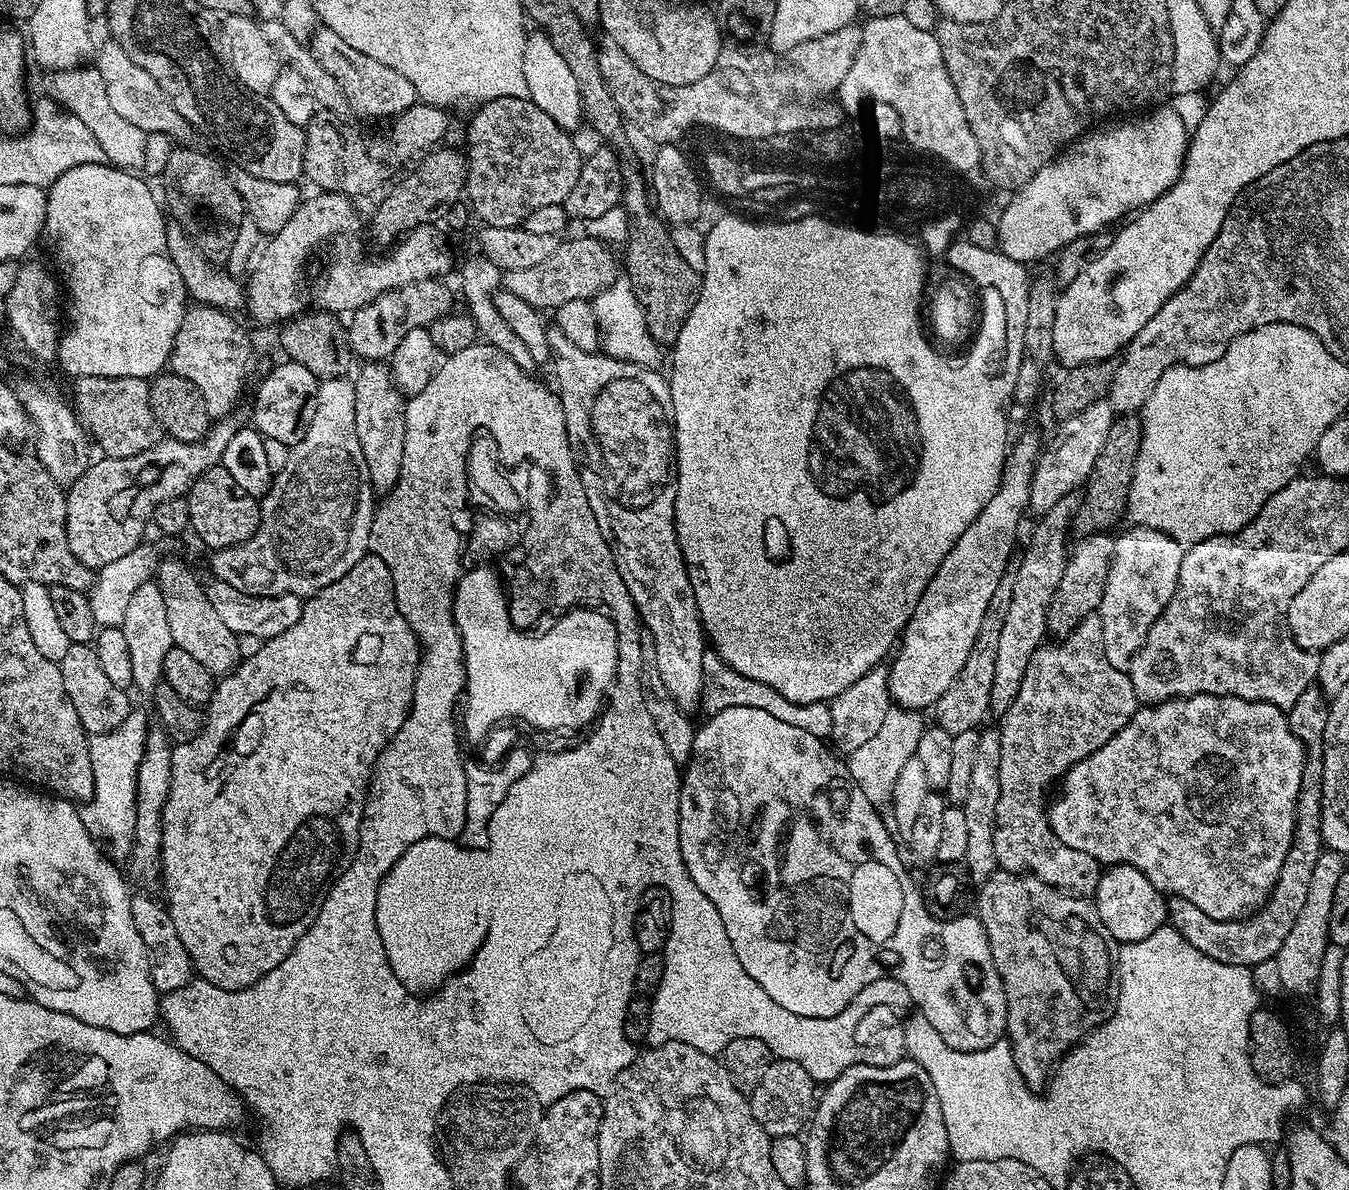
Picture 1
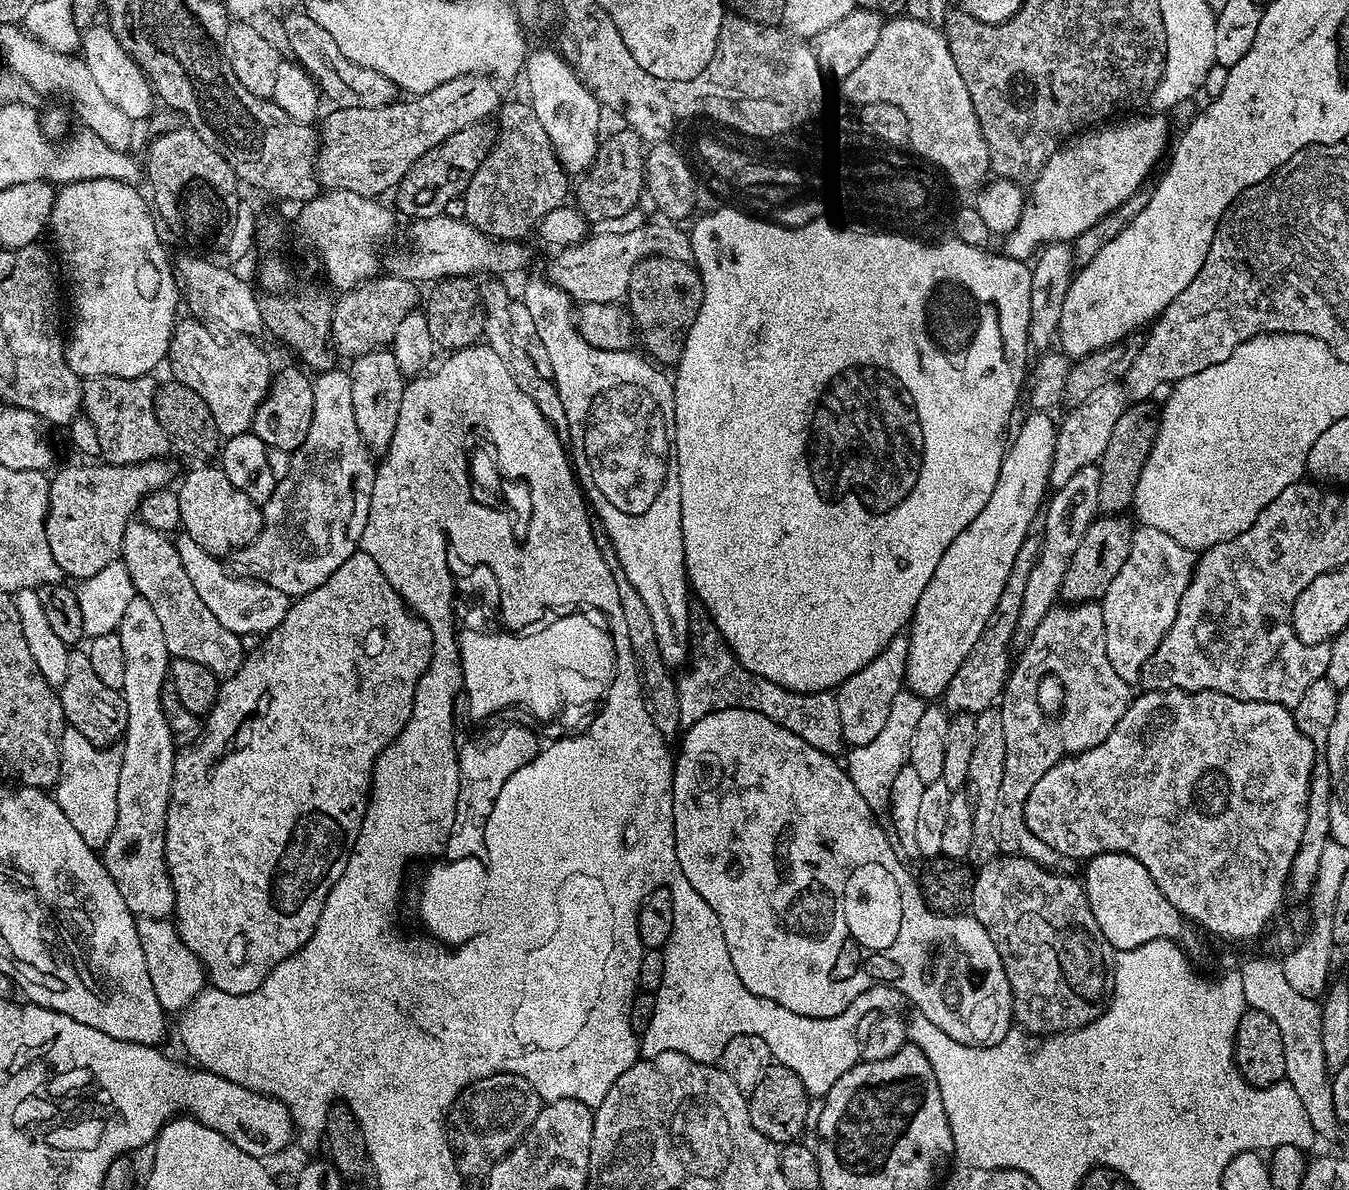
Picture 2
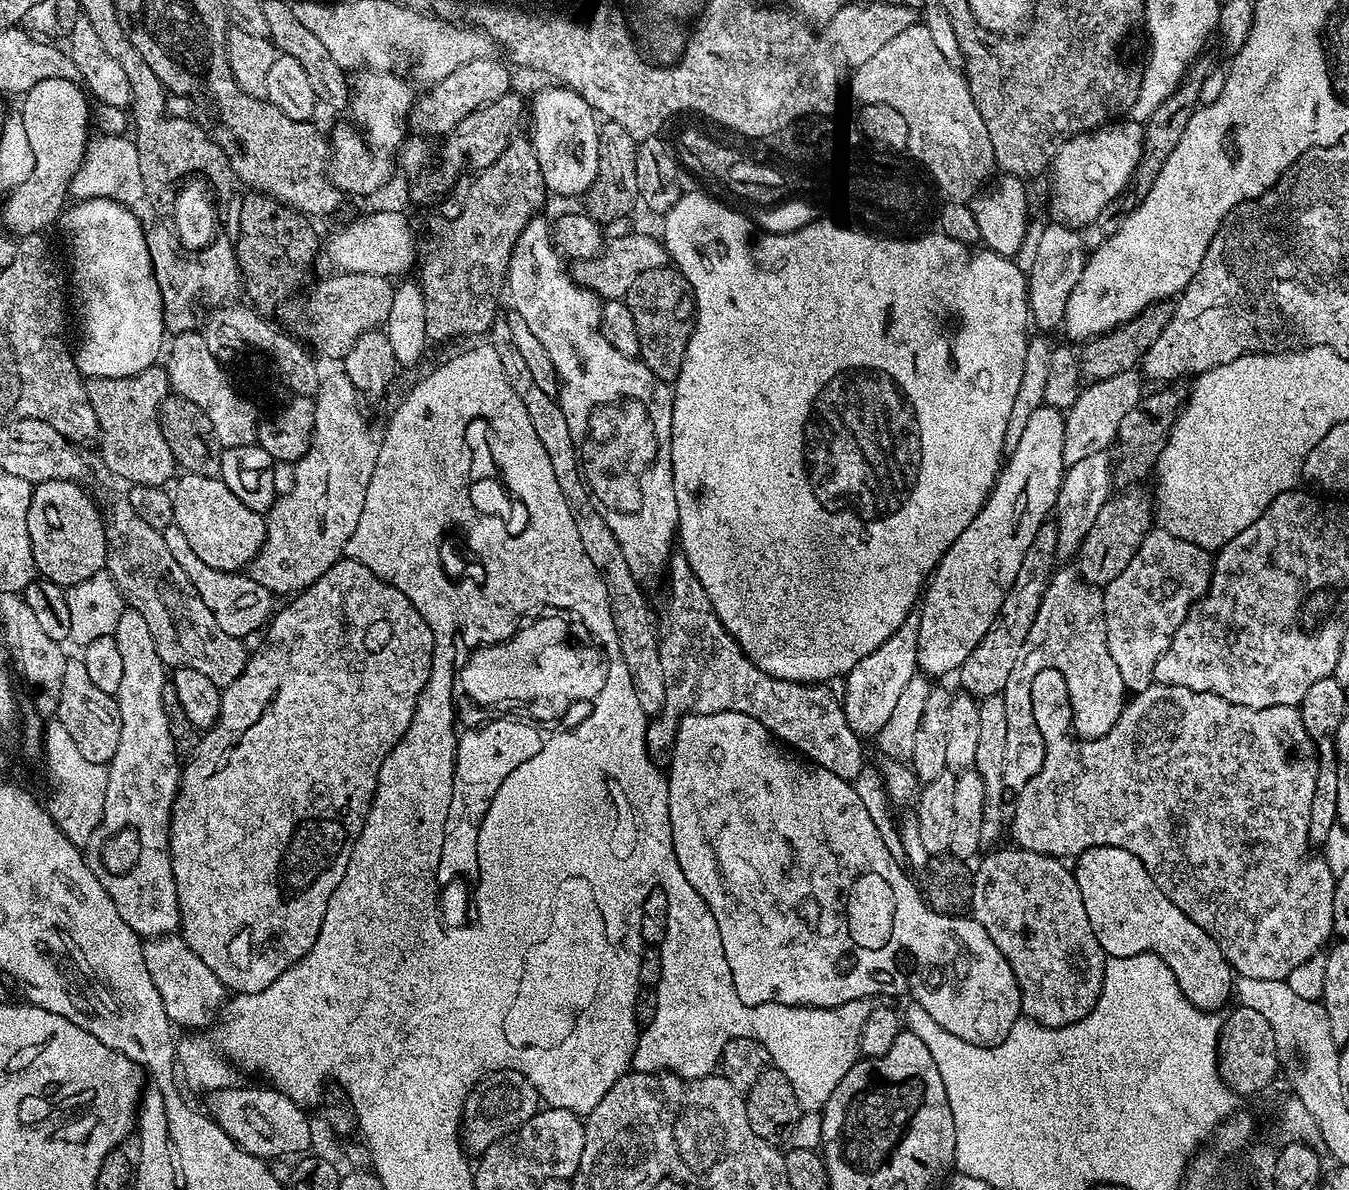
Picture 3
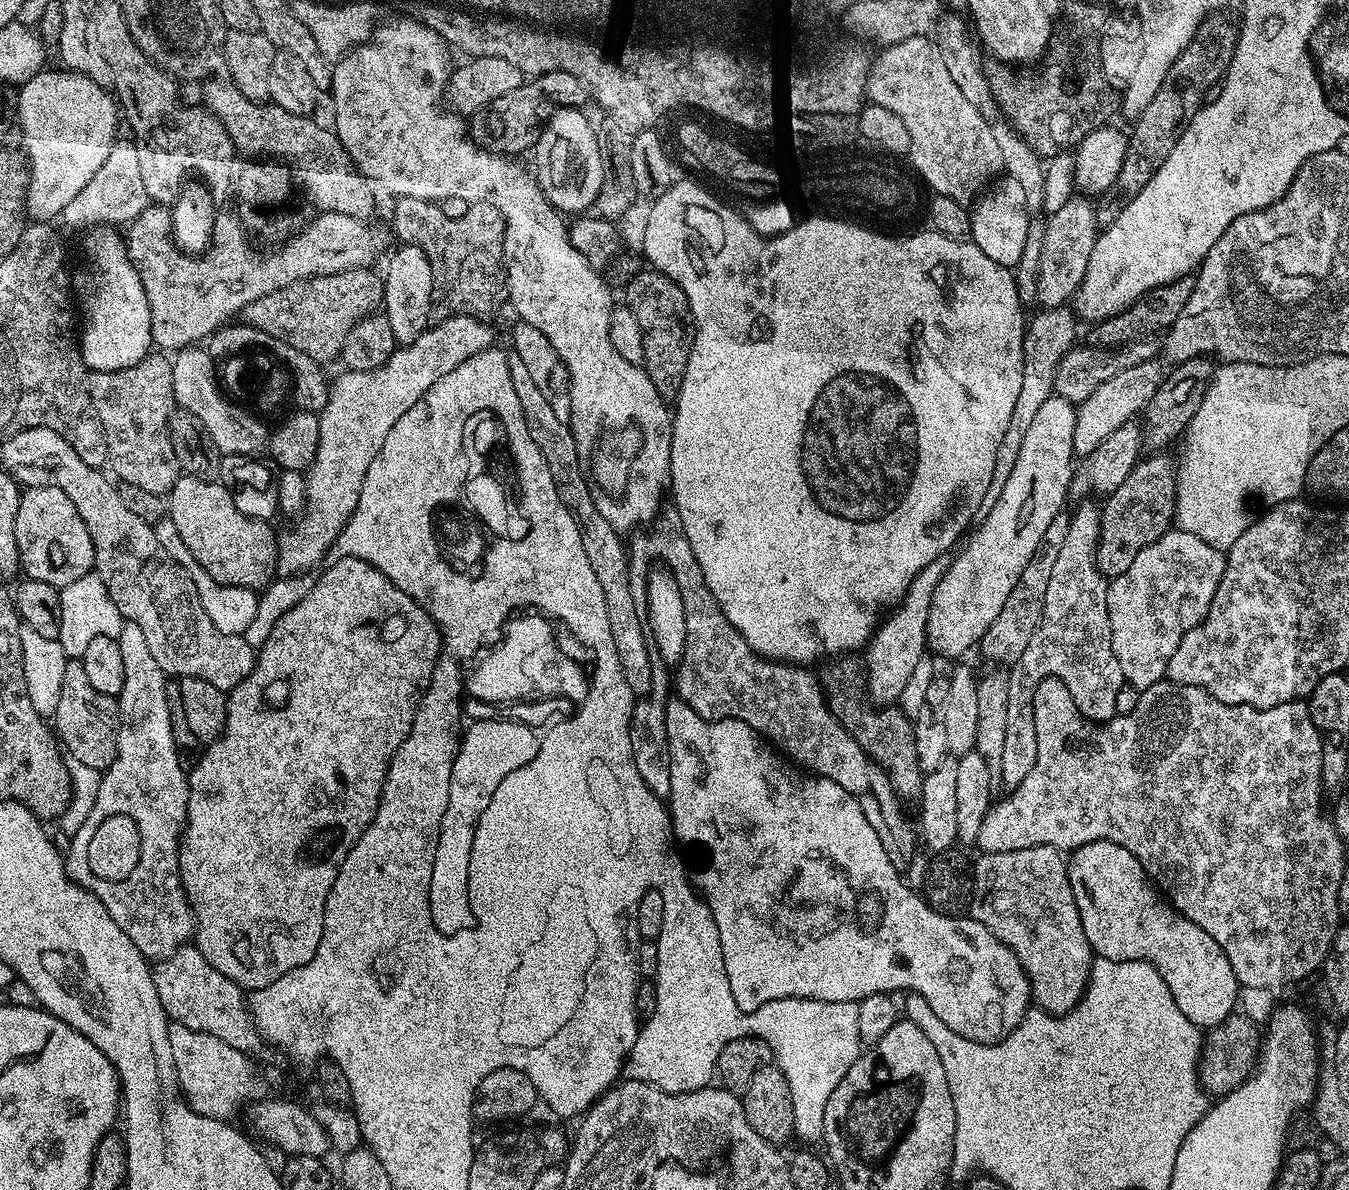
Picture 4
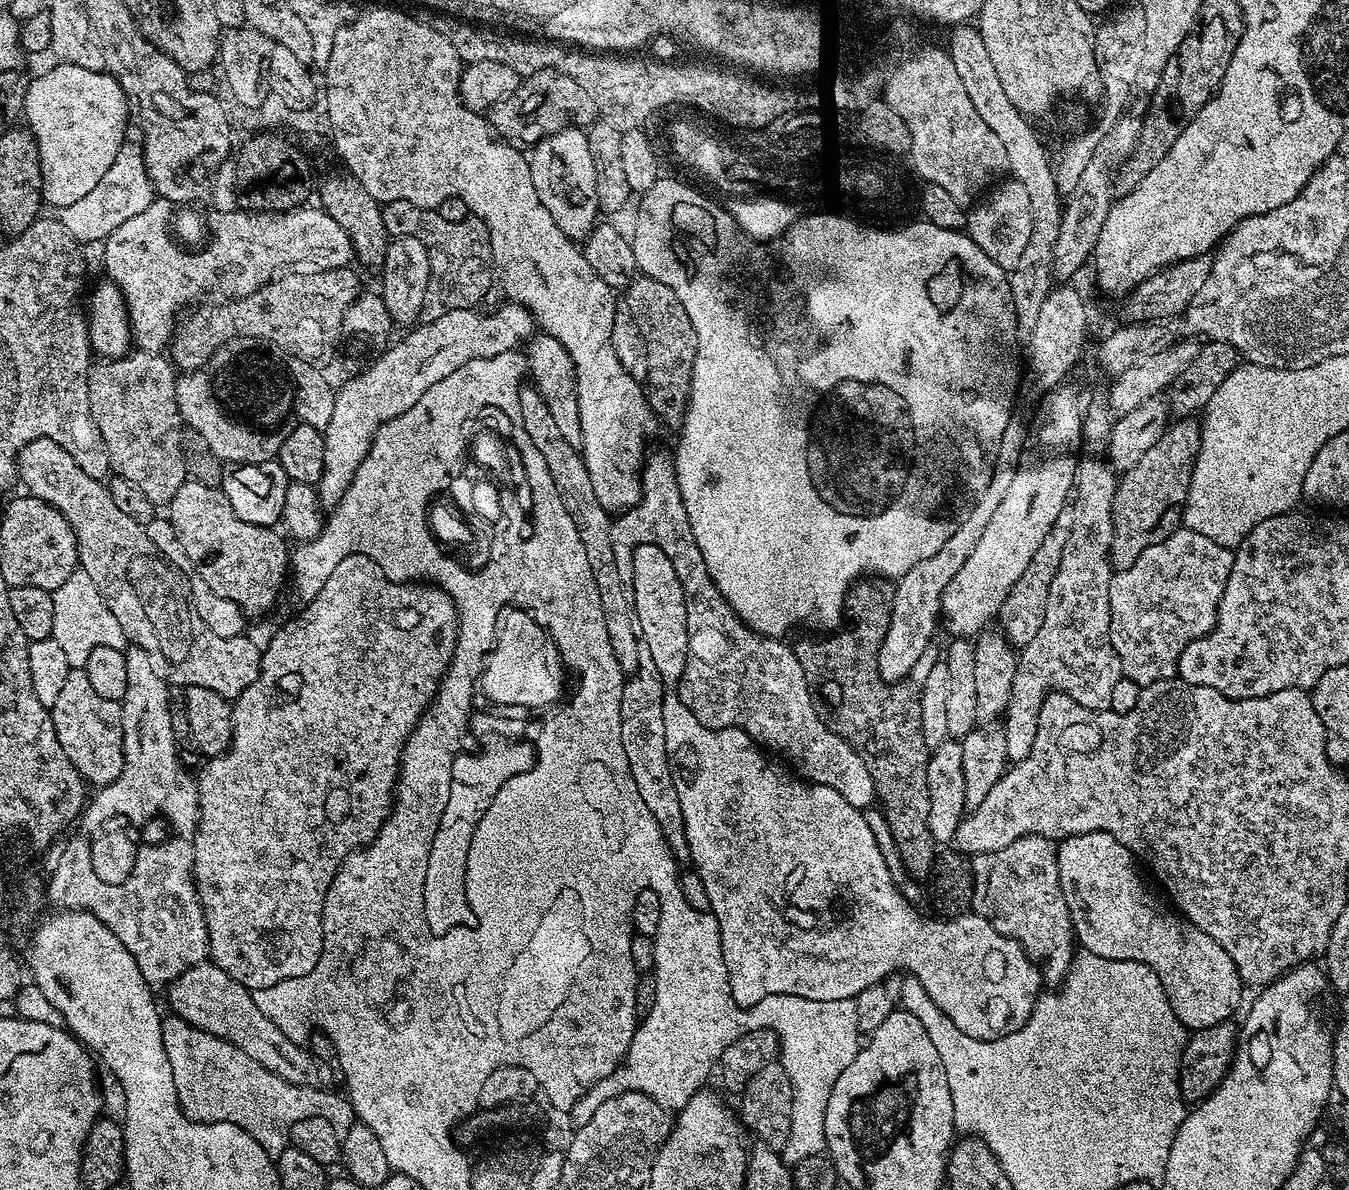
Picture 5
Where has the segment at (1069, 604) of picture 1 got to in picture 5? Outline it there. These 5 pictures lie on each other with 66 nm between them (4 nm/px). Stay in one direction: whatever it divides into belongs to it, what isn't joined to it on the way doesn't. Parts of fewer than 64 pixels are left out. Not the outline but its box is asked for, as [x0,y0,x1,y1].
[1108,418,1200,572]

